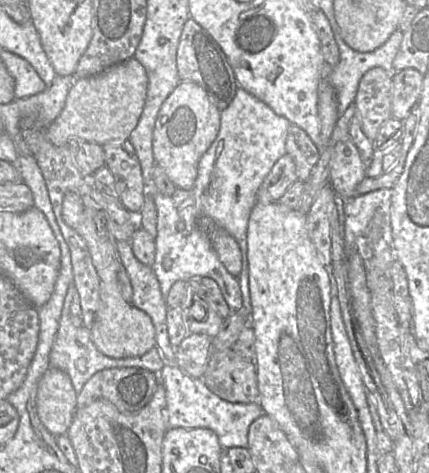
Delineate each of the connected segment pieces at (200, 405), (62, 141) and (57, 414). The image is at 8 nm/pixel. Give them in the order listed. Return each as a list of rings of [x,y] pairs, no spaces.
[[[166,363],[159,373],[159,382],[165,387],[166,392],[166,419],[170,428],[208,428],[214,431],[224,450],[233,447],[248,448],[248,431],[250,425],[260,416],[265,414],[259,402],[242,404],[231,403],[219,398],[211,392],[201,378],[194,378],[186,374],[175,363]]]
[[[134,57],[97,75],[76,78],[63,110],[46,128],[47,138],[56,146],[66,145],[71,138],[81,138],[100,145],[129,139],[142,114],[147,89],[147,73]]]
[[[48,368],[39,381],[36,407],[45,428],[54,436],[65,435],[77,409],[77,393],[69,376],[57,368]]]

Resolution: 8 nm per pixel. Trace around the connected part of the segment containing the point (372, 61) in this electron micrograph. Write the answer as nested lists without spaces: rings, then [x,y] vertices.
[[[398,28],[381,47],[366,53],[351,49],[340,34],[333,34],[340,59],[326,81],[335,90],[339,116],[354,103],[359,82],[368,70],[380,67],[389,73],[396,72],[393,69],[393,60],[400,48],[403,34]]]

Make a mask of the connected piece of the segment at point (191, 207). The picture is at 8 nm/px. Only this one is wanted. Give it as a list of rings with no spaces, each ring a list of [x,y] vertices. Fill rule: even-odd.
[[[239,87],[229,106],[220,112],[217,137],[202,155],[198,173],[191,189],[177,188],[168,196],[147,186],[157,211],[156,255],[152,266],[164,298],[180,280],[210,277],[214,279],[231,313],[243,306],[240,284],[219,260],[208,241],[211,224],[221,224],[240,246],[242,259],[247,259],[247,228],[258,191],[276,161],[286,152],[286,139],[291,123],[277,115],[266,103]],[[201,218],[204,226],[196,225]]]

